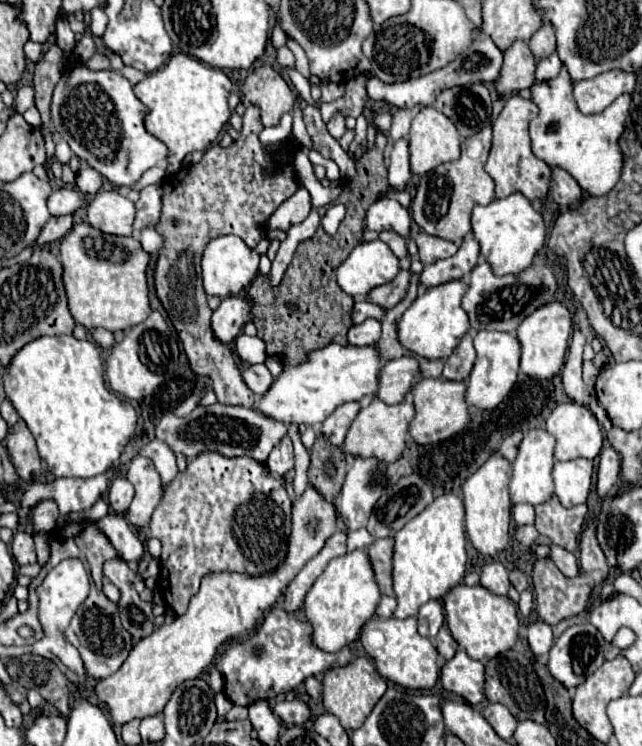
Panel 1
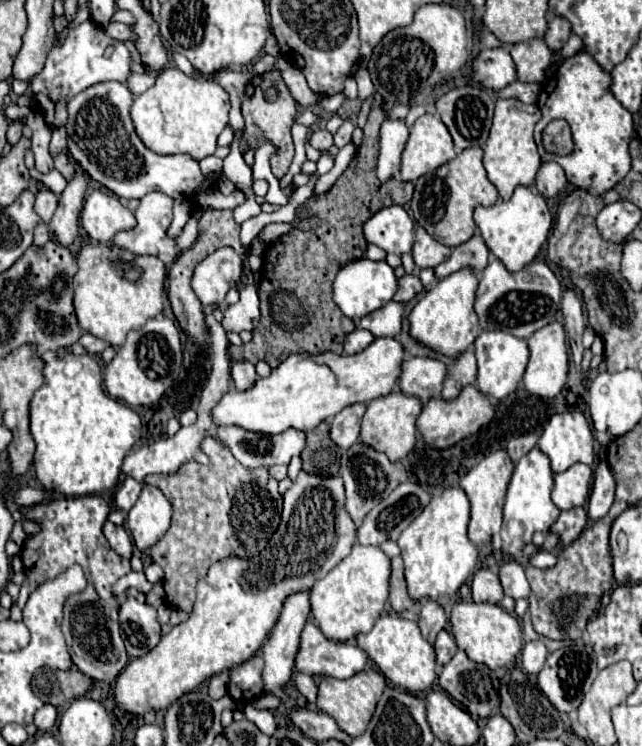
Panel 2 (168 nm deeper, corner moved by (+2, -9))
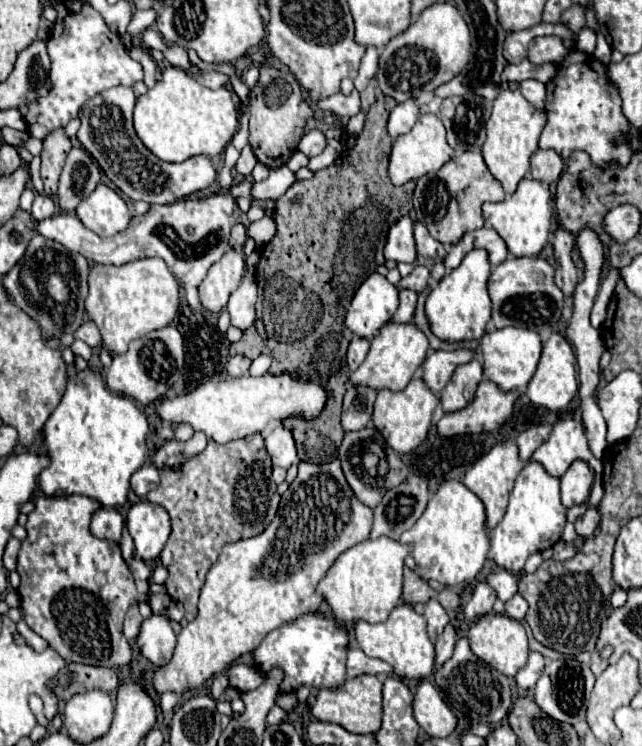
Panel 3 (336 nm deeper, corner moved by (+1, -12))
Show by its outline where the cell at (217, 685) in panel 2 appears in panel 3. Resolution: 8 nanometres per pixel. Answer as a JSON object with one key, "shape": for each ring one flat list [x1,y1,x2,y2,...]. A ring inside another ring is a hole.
{"shape":[[216,674,216,676,212,678,212,686,210,686,210,690,212,690,212,696,218,700,218,698,222,696,222,692,226,690,226,686,228,686,228,680,226,680,226,676,224,676,224,674]]}

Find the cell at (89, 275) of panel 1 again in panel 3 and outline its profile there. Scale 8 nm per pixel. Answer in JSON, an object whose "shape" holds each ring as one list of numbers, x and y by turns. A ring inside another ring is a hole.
{"shape":[[160,258,136,260,122,266,94,264,88,274,88,284,90,294,86,298,86,314,98,326,102,344,112,354,124,354,130,340,168,326,178,314,180,286]]}

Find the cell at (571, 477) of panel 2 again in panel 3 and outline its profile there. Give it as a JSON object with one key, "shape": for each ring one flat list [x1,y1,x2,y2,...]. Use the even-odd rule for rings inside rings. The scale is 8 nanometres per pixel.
{"shape":[[576,460,568,468,568,472,560,478,560,482,562,482,562,504,566,508,570,508,574,504,586,504,590,498,592,480,594,480,592,468,586,462]]}

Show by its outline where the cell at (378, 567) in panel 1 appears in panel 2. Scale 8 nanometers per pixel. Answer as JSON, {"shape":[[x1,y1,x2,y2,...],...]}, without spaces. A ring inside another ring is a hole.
{"shape":[[401,557,391,559,391,595,389,595,389,603,391,603,395,613,411,609,411,607,415,607,415,603,419,603,415,599,411,599,409,593,407,593,407,583,405,583,405,575,403,575,403,559]]}

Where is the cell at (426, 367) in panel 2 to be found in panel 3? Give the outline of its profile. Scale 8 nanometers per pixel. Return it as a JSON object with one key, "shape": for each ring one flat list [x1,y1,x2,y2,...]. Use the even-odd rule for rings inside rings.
{"shape":[[436,350,436,352,430,352,430,356,426,356,426,360,422,364,422,380,434,394,438,394,448,384,456,366,466,364,470,360,472,360,470,350,454,350,454,352]]}

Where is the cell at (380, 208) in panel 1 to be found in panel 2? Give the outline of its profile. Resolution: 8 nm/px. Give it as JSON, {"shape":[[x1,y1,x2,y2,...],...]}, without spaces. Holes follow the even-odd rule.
{"shape":[[391,205,375,213,365,225,365,239,387,253,403,255,413,247,413,219,401,205]]}

